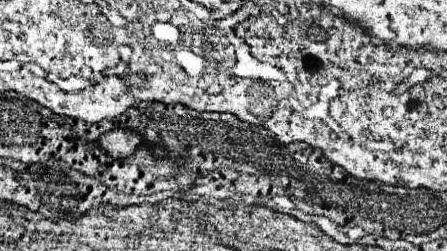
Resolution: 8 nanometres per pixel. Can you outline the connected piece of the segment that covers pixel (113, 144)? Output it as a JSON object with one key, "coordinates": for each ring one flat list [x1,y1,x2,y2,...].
{"coordinates":[[112,130,100,138,100,146,112,156,112,158,124,158,130,156,132,150,140,144,140,138,128,130]]}

